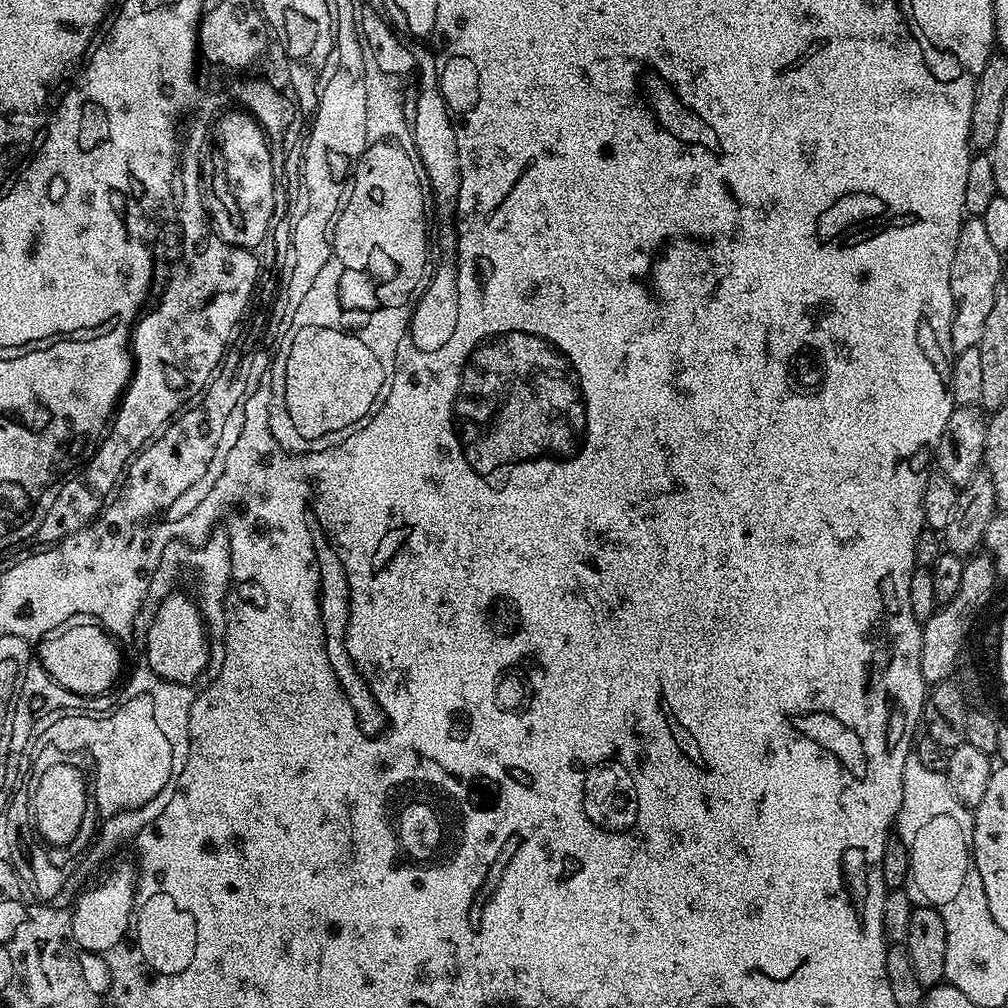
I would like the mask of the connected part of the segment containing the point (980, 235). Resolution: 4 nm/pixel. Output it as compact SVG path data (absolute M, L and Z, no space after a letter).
M978 218L965 219L960 225L958 246L954 250L954 262L950 270L950 290L956 307L950 330L953 353L970 350L980 343L982 330L986 327L986 318L994 307L996 287L1002 282L1000 260L1002 254L994 250L990 237L986 235L986 226L982 226Z

